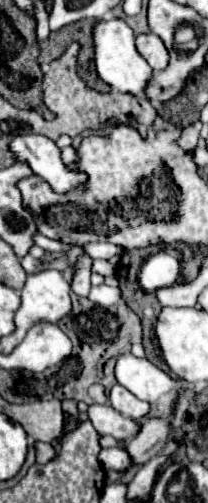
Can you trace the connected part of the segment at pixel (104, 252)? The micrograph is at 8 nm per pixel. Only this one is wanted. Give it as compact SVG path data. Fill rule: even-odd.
M87 242L81 246L83 252L87 256L91 256L93 260L95 258L103 258L103 260L109 260L111 256L117 256L117 246L109 244L109 242Z

